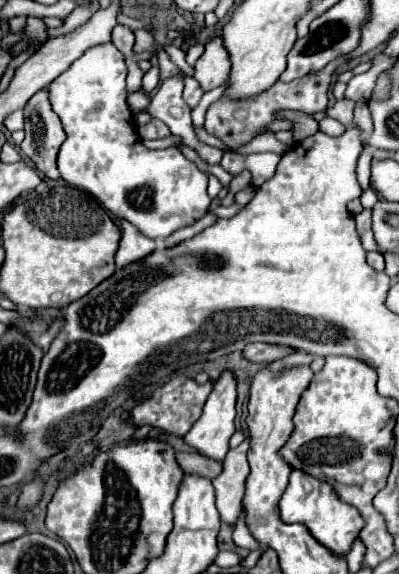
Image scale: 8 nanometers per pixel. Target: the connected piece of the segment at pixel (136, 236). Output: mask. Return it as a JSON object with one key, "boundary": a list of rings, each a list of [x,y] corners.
{"boundary":[[[120,221],[120,229],[122,229],[122,239],[120,239],[120,249],[116,253],[118,269],[124,269],[134,261],[142,261],[150,253],[154,253],[154,241],[146,239],[134,225],[130,225],[128,221]]]}

